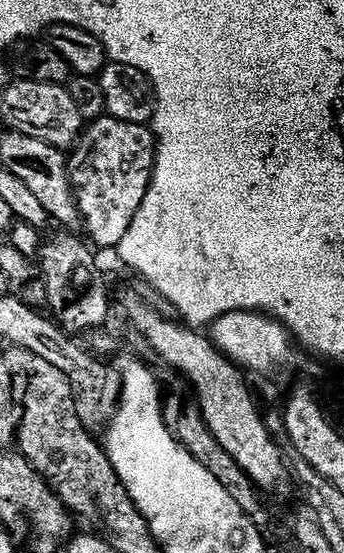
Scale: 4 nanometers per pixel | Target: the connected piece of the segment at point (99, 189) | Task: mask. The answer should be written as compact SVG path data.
M105 116L81 133L68 158L68 178L93 247L119 247L122 236L130 232L134 216L138 216L138 208L142 208L142 200L146 200L155 167L156 136L151 125Z

